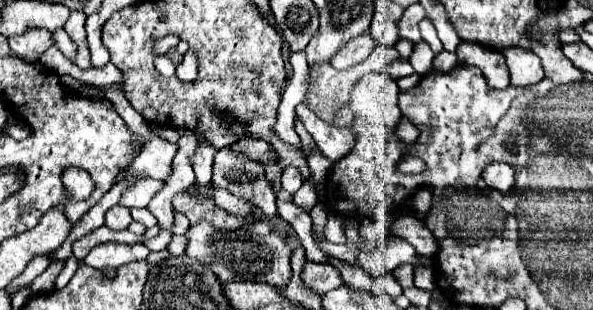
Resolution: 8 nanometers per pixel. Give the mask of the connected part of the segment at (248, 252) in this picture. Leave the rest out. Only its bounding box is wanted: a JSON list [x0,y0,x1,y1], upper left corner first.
[186,222,292,290]

